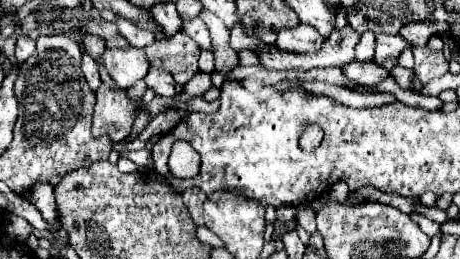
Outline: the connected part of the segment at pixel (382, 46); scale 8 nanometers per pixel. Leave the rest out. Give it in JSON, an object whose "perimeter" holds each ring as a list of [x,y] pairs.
{"perimeter":[[[380,33],[376,35],[376,53],[374,53],[374,63],[384,67],[384,69],[394,69],[398,63],[398,55],[400,51],[406,47],[408,43],[400,37],[400,35],[388,35],[388,33]]]}

